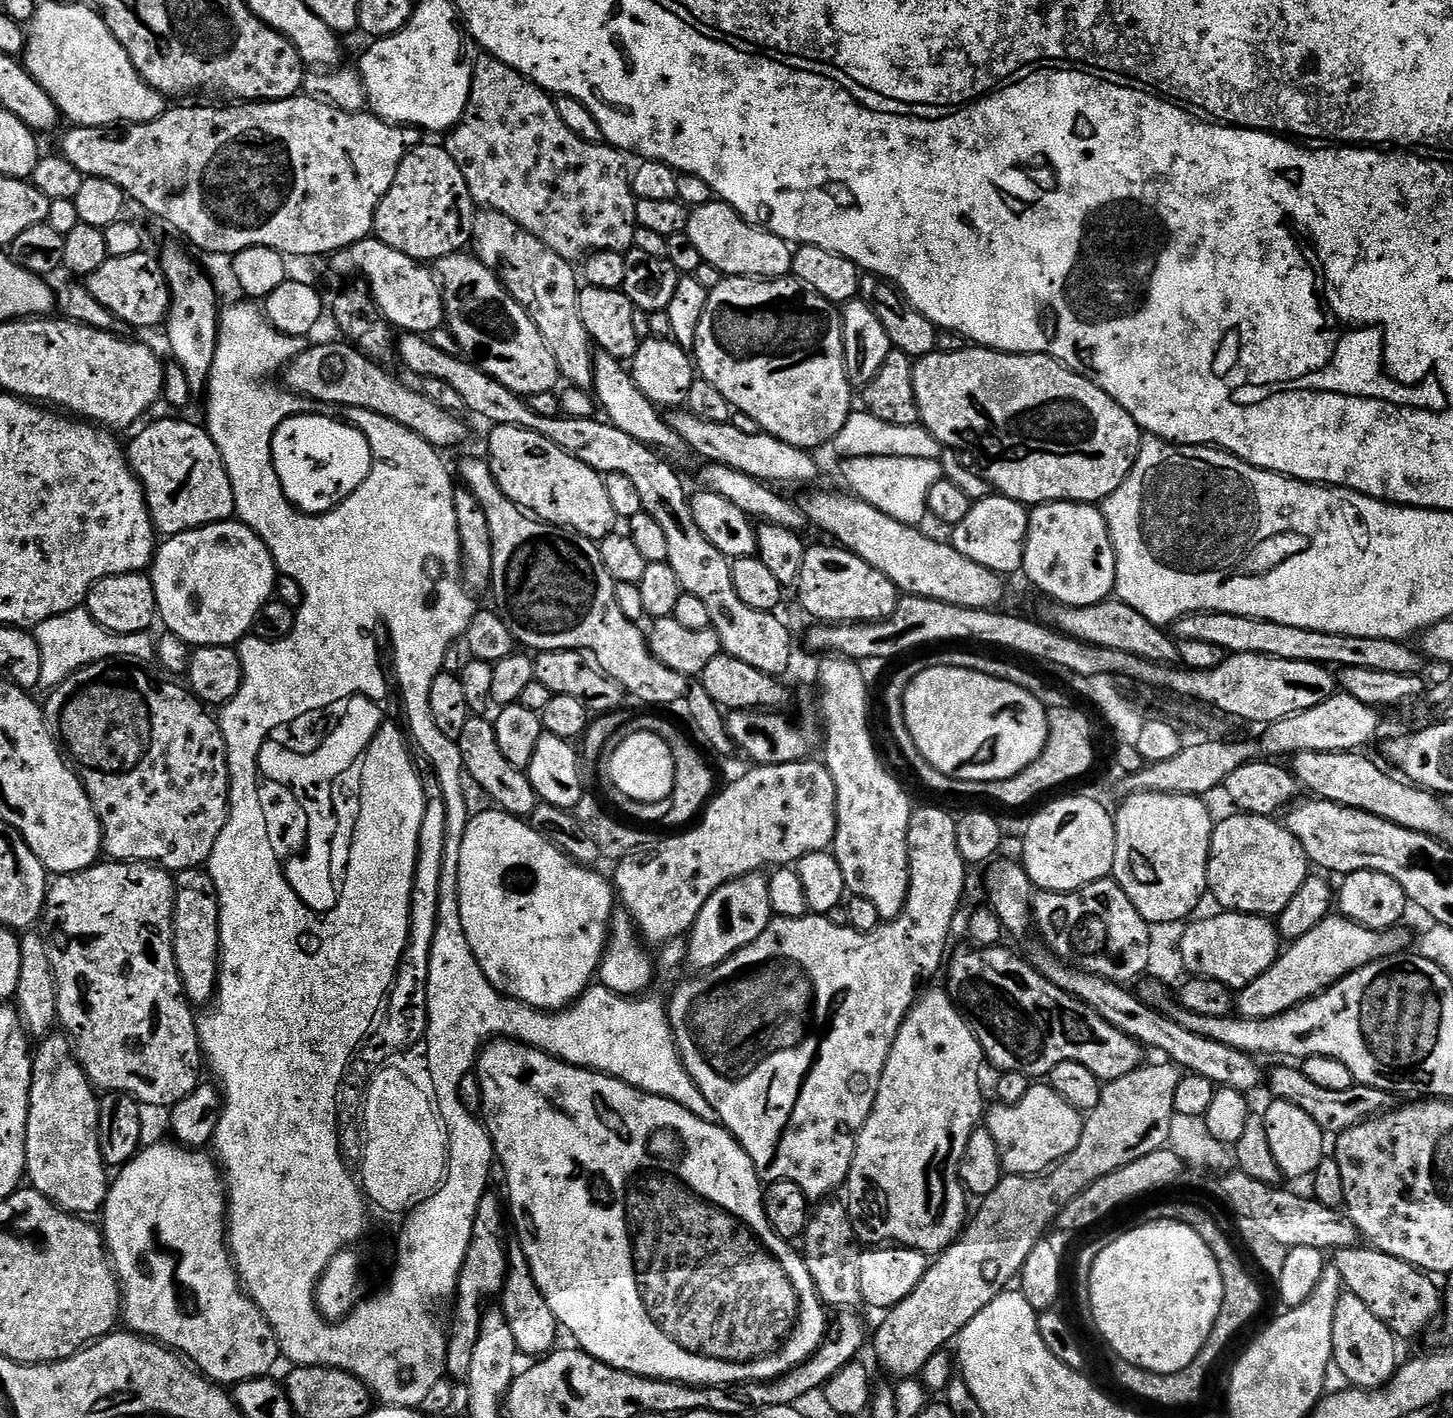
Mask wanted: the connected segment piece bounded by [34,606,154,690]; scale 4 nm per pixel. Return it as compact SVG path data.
M84 606L37 624L34 635L42 654L40 688L44 690L58 687L64 679L73 676L86 664L96 664L100 660L113 658L131 658L136 662L145 662L144 660L152 660L154 656L154 640L148 632L135 632L125 636L108 632Z

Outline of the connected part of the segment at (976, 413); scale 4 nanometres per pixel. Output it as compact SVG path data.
M967 346L956 353L935 351L928 356L919 357L913 363L912 385L914 386L916 405L920 411L919 423L922 427L930 434L934 434L936 441L945 449L955 450L960 454L969 452L970 455L977 456L980 459L981 466L979 465L979 467L982 469L982 475L989 485L999 495L1016 500L1025 506L1056 501L1075 501L1077 504L1091 505L1103 502L1110 494L1114 494L1114 490L1118 490L1118 486L1122 486L1122 482L1126 482L1140 453L1142 429L1134 422L1134 418L1130 418L1130 414L1126 414L1126 410L1122 410L1122 406L1118 406L1118 402L1114 398L1110 398L1110 394L1103 392L1093 380L1079 376L1074 370L1070 370L1052 356L1039 356L1033 352L998 352L994 348L979 346Z

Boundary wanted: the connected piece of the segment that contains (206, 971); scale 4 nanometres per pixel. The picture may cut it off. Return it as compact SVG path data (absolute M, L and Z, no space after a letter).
M187 868L185 872L177 872L176 909L172 919L172 945L176 955L176 965L180 981L184 987L184 995L193 1005L207 1005L218 991L220 974L220 899L216 893L214 882L207 871L200 868Z

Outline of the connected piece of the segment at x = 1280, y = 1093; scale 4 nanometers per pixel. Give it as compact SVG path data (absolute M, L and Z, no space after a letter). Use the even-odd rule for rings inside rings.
M1299 1067L1274 1069L1269 1076L1267 1073L1266 1088L1267 1084L1275 1099L1290 1102L1298 1106L1298 1110L1306 1110L1306 1114L1310 1114L1310 1118L1318 1122L1325 1134L1339 1134L1350 1130L1376 1116L1383 1116L1398 1104L1393 1093L1355 1082L1350 1086L1350 1090L1326 1090L1322 1086L1317 1086L1315 1082L1310 1082L1310 1078L1306 1078L1306 1074Z

